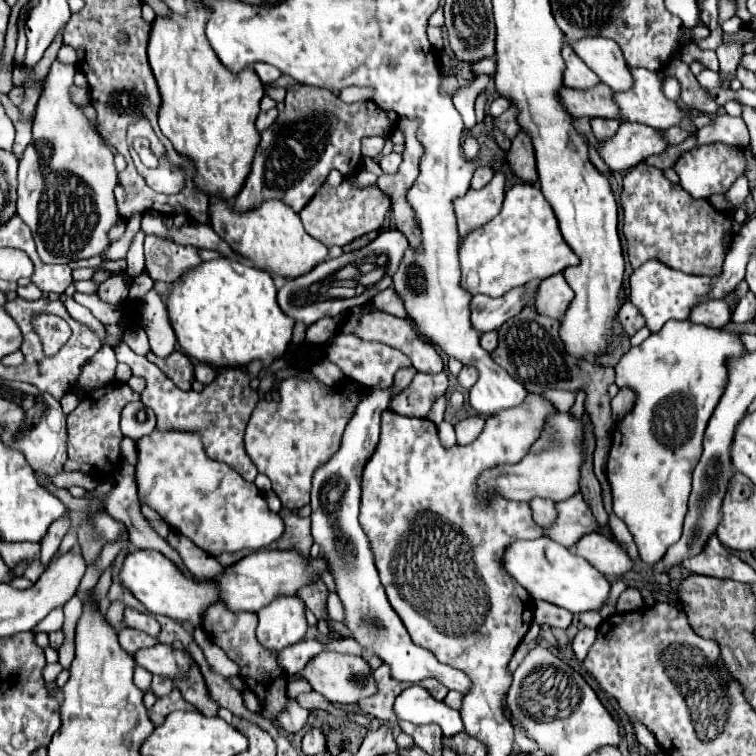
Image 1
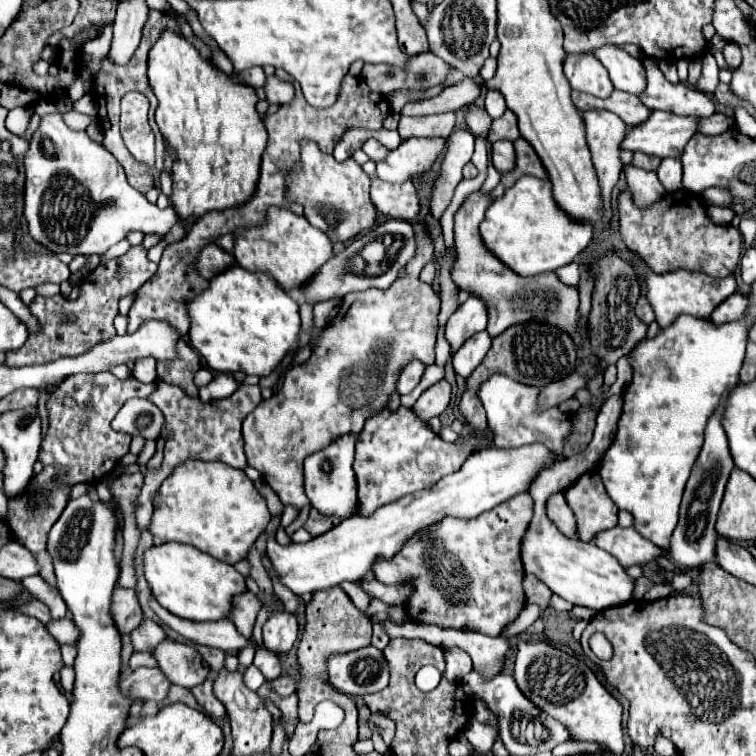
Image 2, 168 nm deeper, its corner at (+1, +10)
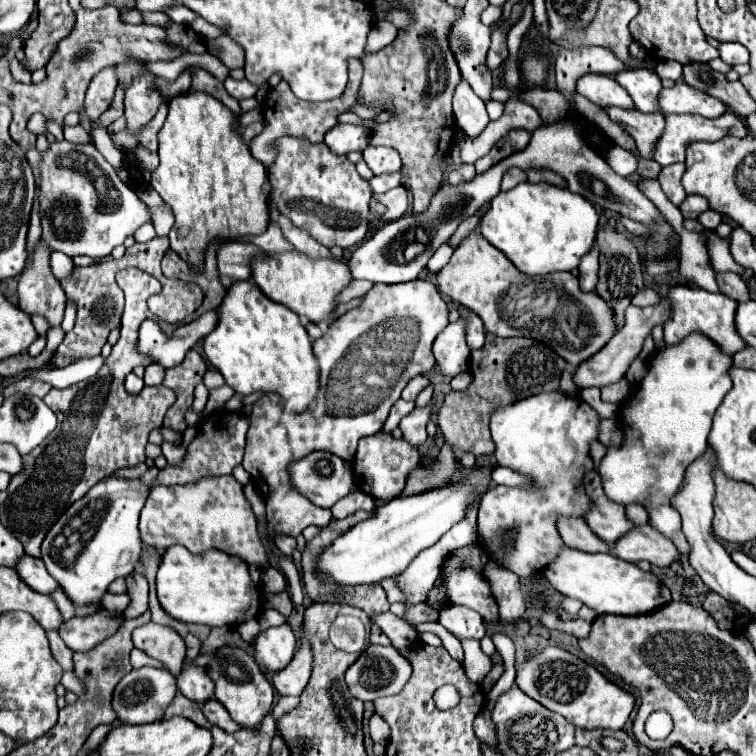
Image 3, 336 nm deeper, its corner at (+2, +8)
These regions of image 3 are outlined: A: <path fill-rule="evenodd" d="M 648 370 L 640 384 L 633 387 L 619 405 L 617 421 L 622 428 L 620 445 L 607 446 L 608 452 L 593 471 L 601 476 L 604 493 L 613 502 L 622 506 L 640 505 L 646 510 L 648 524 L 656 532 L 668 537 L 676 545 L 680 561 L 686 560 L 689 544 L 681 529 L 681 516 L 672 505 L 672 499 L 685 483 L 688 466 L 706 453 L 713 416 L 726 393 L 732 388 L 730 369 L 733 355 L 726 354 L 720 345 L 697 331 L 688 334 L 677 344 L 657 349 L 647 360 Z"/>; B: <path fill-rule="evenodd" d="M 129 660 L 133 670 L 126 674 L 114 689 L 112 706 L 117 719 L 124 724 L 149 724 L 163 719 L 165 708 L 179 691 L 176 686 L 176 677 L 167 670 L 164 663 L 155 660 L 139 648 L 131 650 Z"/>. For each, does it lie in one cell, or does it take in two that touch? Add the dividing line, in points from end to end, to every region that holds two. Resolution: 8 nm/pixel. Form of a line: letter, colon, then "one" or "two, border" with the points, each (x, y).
A: one
B: two, border (164, 667), (143, 665), (133, 669)

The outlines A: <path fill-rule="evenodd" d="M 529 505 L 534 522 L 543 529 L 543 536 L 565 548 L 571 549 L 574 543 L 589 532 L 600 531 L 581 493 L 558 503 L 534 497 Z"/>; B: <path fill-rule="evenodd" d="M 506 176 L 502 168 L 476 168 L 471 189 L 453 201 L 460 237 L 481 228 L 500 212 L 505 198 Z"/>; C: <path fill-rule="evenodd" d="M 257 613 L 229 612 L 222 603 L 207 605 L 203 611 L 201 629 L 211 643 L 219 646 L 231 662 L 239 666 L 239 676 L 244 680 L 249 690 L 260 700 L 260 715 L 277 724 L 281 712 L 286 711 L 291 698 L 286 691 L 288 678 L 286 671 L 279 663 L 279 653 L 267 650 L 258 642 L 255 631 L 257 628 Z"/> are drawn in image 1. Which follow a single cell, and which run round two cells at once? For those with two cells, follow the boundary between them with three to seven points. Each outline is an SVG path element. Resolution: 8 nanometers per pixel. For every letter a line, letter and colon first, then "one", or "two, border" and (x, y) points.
A: two, border (555, 503), (556, 514), (553, 522), (543, 529)
B: two, border (491, 170), (488, 181), (484, 185), (471, 189)
C: one

